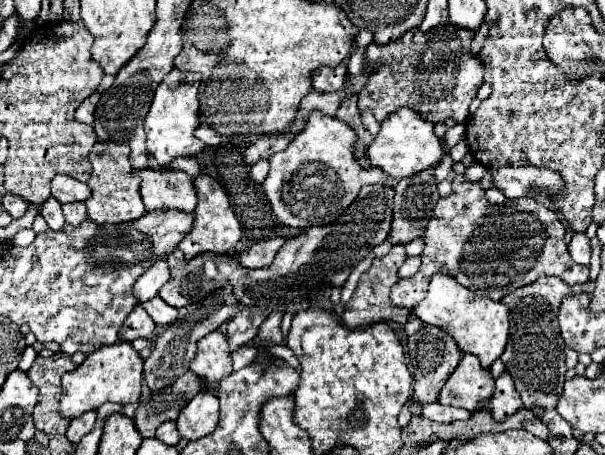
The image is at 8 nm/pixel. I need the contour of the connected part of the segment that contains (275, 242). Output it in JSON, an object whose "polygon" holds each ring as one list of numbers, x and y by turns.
{"polygon":[[272,237,272,239,264,239,254,243,250,249,242,251,242,253,234,253,236,261,240,261,244,267,248,269,262,269,262,267,270,267,270,263,274,261,274,255,278,253,278,249,284,245,284,237]]}

